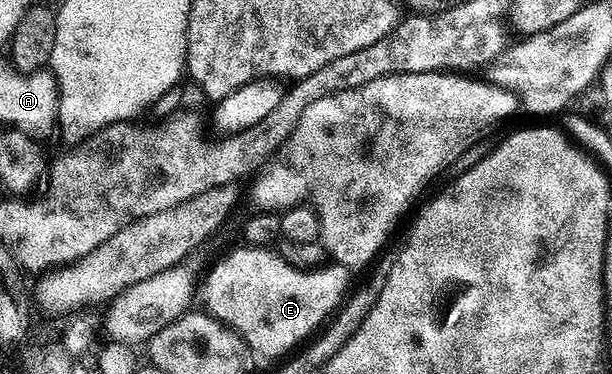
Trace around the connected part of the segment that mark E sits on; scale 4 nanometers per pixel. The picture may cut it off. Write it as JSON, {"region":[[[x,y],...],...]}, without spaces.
{"region":[[[245,243],[239,244],[239,246],[239,249],[224,254],[207,271],[203,281],[201,278],[201,308],[210,316],[215,317],[222,325],[230,326],[242,338],[243,346],[247,350],[255,349],[256,352],[263,353],[266,357],[285,358],[291,351],[297,350],[307,339],[313,338],[327,324],[331,314],[342,305],[351,288],[351,270],[337,263],[322,265],[319,269],[297,269],[292,262],[285,261],[280,254],[274,253],[278,251],[273,248]]]}

